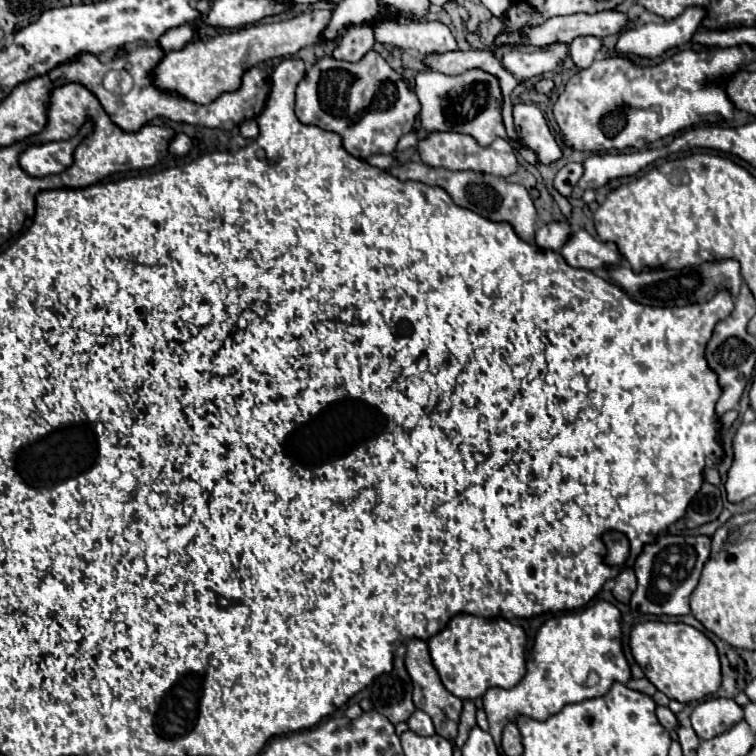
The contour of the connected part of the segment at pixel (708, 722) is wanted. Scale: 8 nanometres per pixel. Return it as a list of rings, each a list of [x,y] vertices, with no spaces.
[[[711,698],[699,702],[691,712],[693,730],[701,740],[715,738],[743,718],[743,708],[731,698]]]

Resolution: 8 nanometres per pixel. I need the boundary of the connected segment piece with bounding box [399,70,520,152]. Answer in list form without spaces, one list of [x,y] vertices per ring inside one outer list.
[[[467,70],[465,74],[447,76],[441,72],[421,72],[415,78],[415,92],[421,102],[421,120],[423,120],[423,130],[421,132],[409,132],[407,136],[401,138],[399,148],[411,148],[417,144],[421,136],[427,132],[463,132],[471,134],[481,146],[489,146],[495,138],[505,138],[517,152],[520,143],[509,139],[503,120],[501,120],[501,90],[499,90],[499,80],[483,70]]]

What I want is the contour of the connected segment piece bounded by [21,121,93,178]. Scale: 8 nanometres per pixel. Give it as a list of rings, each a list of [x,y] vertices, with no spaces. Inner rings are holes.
[[[87,121],[78,134],[69,142],[45,142],[45,144],[33,144],[21,154],[21,168],[35,178],[51,176],[65,172],[71,166],[75,148],[93,131],[93,124]],[[75,144],[75,146],[73,146]]]

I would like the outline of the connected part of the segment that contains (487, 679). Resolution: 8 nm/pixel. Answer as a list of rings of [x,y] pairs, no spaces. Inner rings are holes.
[[[457,614],[427,644],[443,686],[461,700],[475,700],[493,686],[513,688],[525,676],[525,642],[523,628],[503,618]]]

